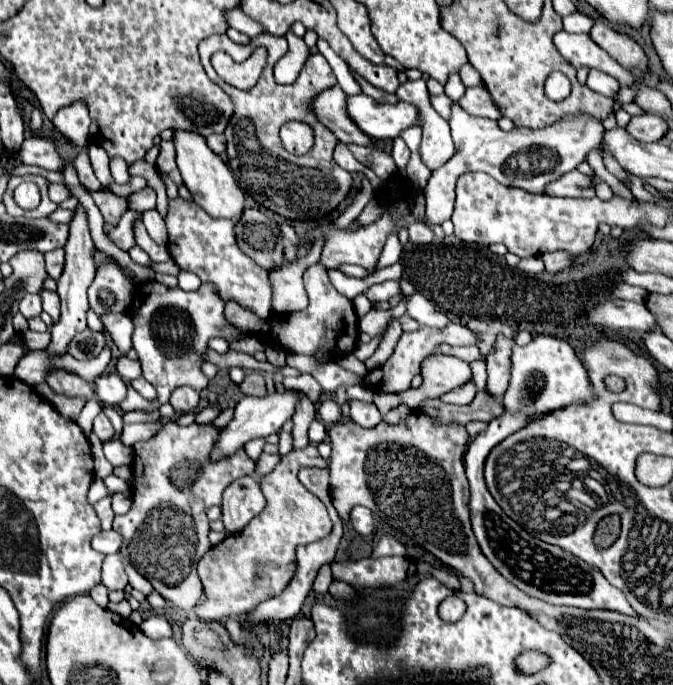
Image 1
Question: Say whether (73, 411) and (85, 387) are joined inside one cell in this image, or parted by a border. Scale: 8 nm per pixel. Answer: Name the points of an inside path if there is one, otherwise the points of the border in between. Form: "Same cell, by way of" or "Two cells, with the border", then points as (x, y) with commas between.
Two cells, with the border (45, 382), (45, 384), (48, 384), (50, 386), (50, 389), (53, 389), (56, 393), (61, 393), (72, 397), (82, 396), (87, 398), (87, 400)

